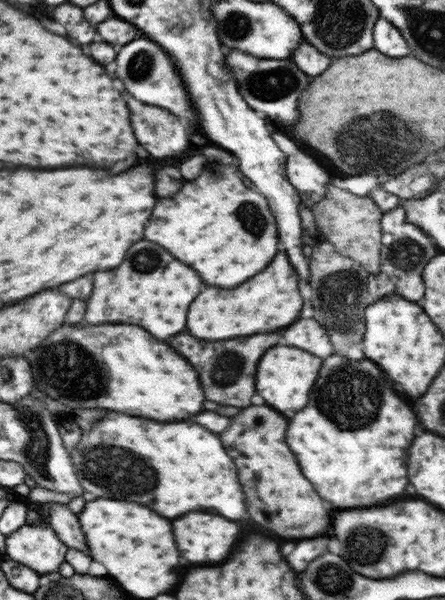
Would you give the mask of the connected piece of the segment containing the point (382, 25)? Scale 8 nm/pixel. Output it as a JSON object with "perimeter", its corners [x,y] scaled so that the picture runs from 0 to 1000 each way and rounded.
{"perimeter":[[[858,28],[838,43],[838,80],[876,93],[876,97],[899,97],[912,93],[921,83],[912,77],[910,62],[899,50]]]}

